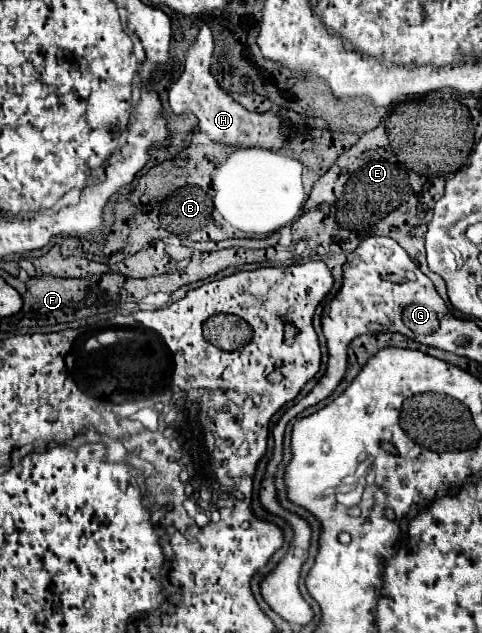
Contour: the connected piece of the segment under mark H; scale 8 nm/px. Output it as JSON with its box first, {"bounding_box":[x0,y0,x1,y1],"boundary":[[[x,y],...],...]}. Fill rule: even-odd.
{"bounding_box":[169,26,289,150],"boundary":[[[201,26],[197,34],[197,42],[187,52],[185,70],[179,76],[179,80],[173,84],[173,88],[169,90],[169,104],[173,112],[175,114],[193,112],[199,118],[199,128],[213,142],[227,144],[227,146],[259,146],[259,148],[279,150],[289,140],[289,134],[283,128],[285,118],[279,116],[277,112],[263,112],[263,114],[249,112],[241,104],[237,104],[231,96],[227,96],[209,72],[211,54],[213,54],[211,30],[207,26]]]}

